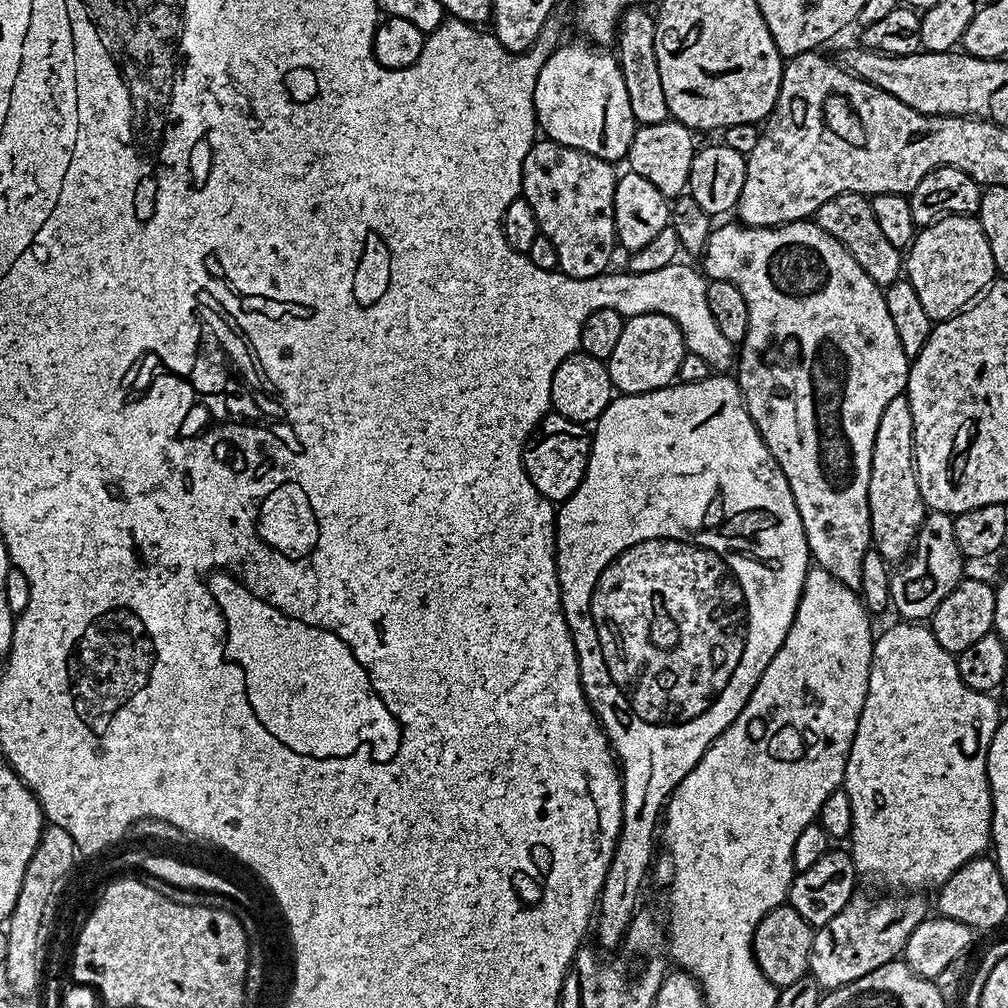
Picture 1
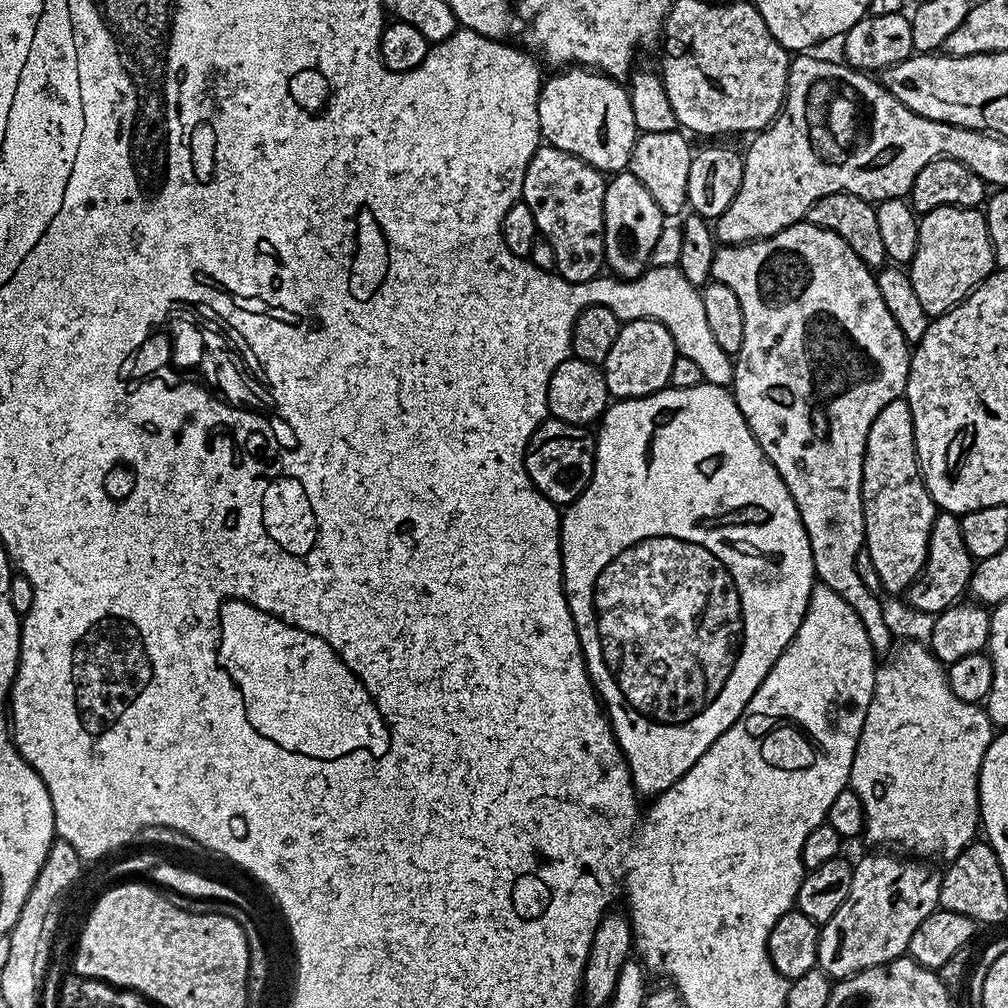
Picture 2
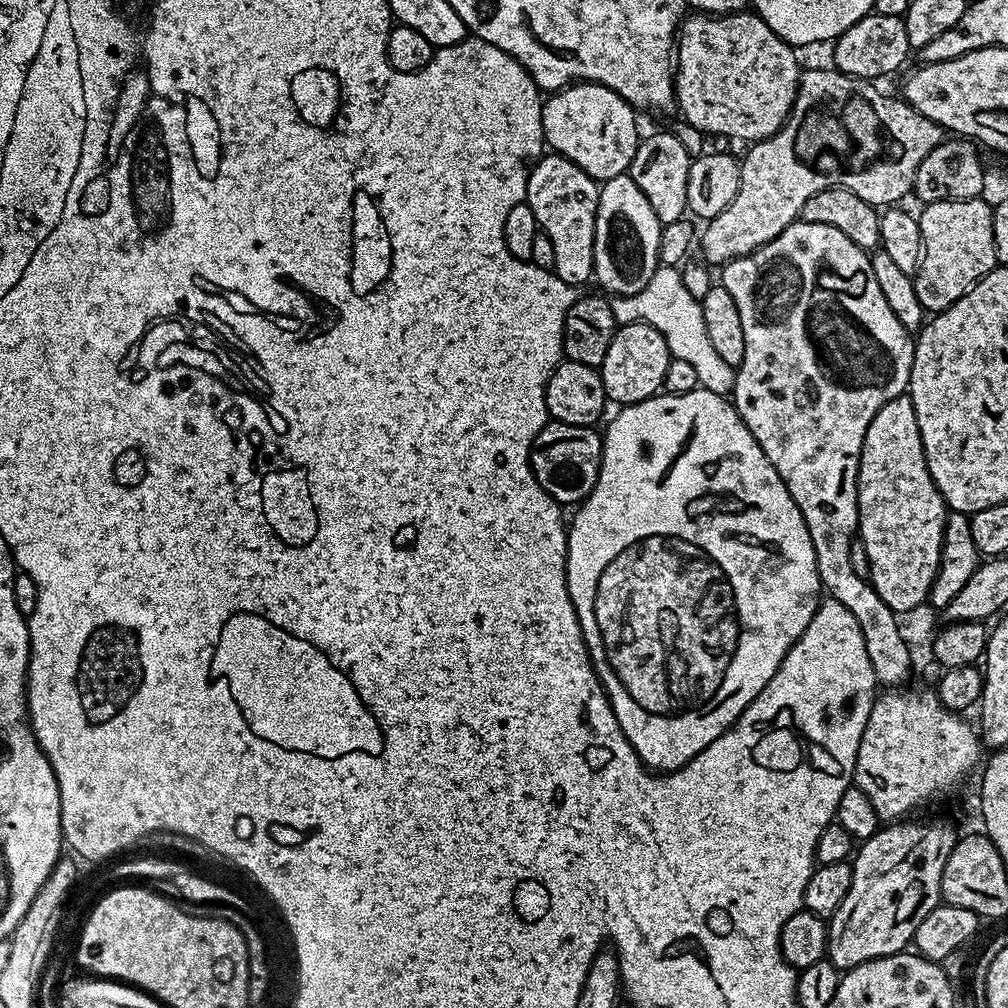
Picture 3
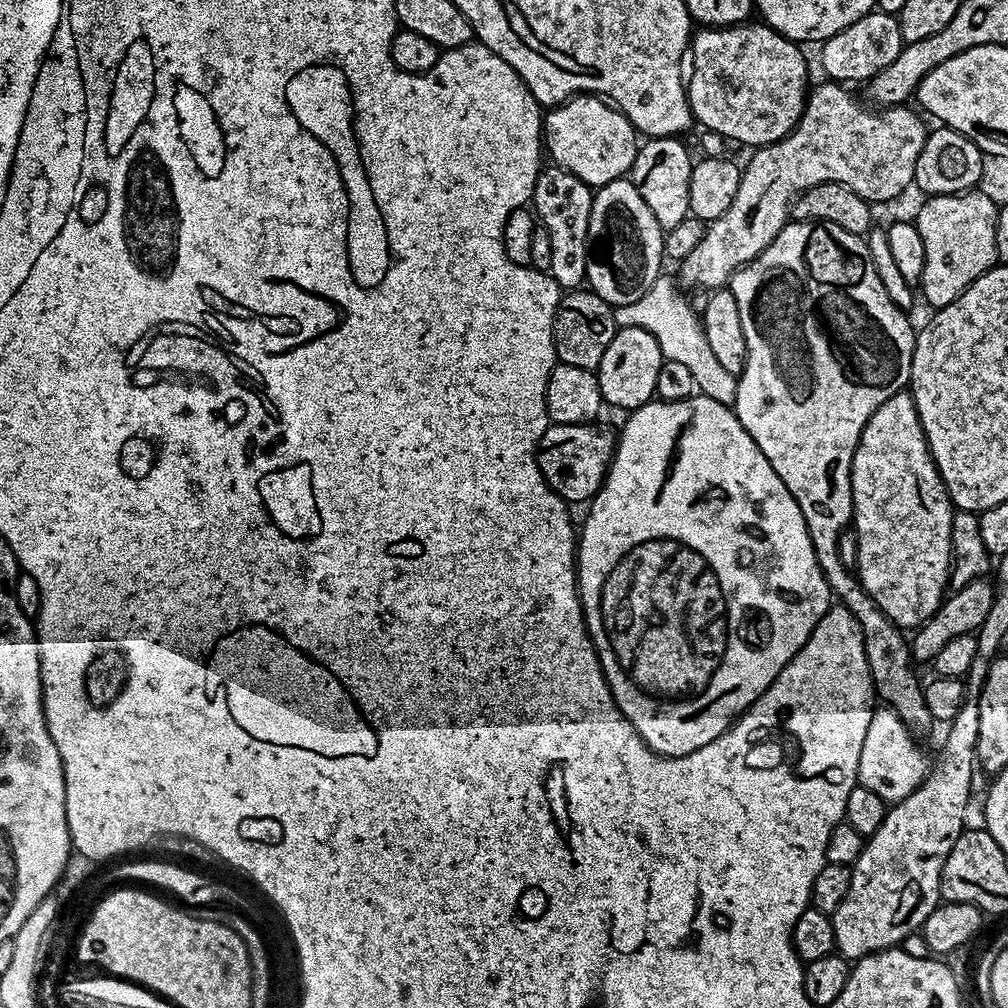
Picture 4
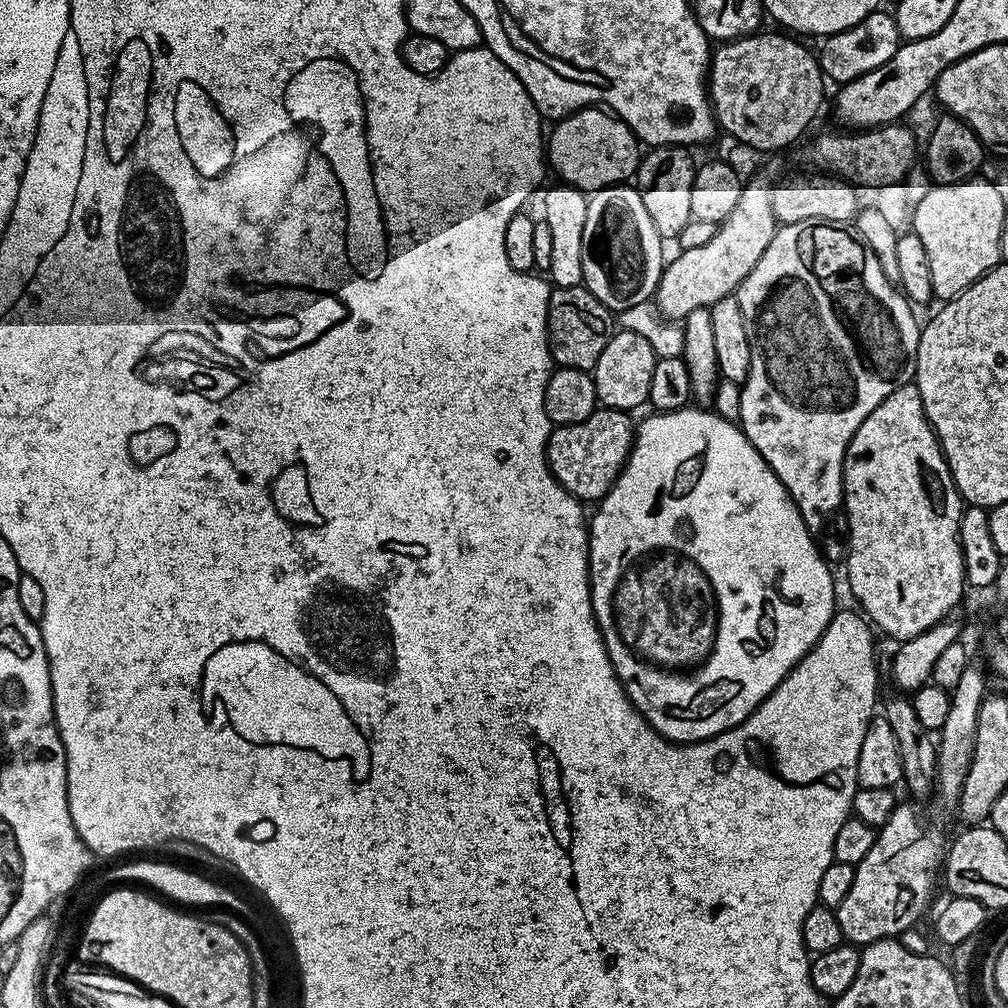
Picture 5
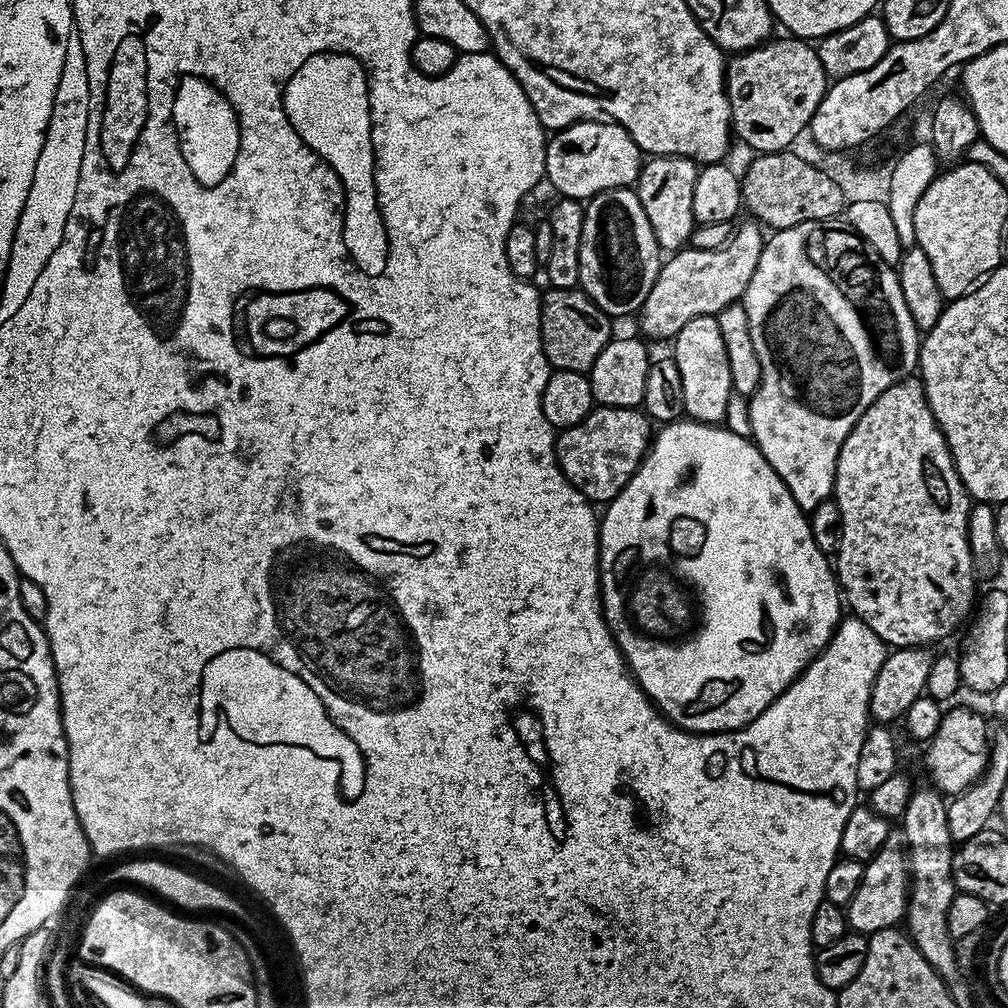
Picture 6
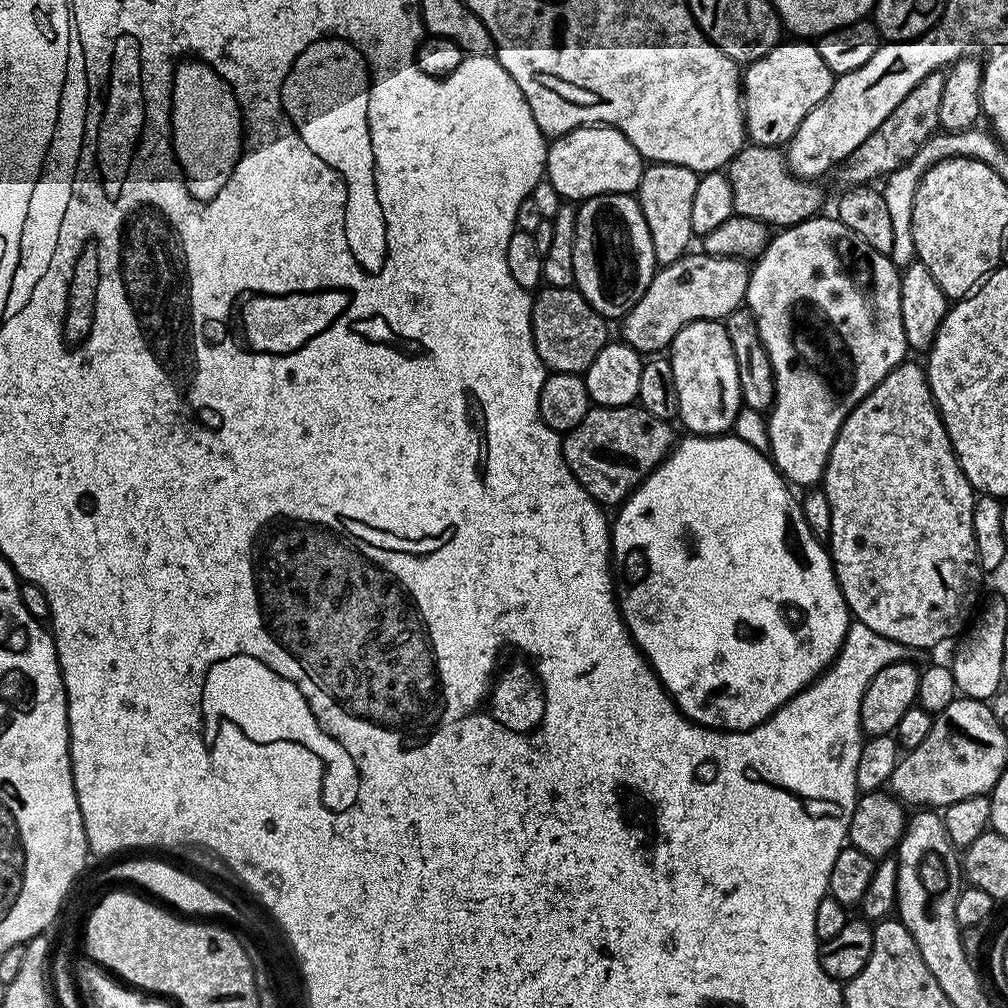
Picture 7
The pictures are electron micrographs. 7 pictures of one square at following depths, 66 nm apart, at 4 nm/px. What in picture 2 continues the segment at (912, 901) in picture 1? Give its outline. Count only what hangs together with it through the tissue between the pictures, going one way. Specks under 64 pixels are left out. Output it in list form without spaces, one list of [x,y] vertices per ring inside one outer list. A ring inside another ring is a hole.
[[[876,850],[876,853],[855,861],[846,901],[842,902],[834,917],[821,927],[817,965],[834,980],[853,976],[862,969],[873,968],[905,955],[914,931],[918,930],[918,926],[930,913],[937,911],[940,902],[941,869],[920,858],[900,858],[884,852],[887,851]]]

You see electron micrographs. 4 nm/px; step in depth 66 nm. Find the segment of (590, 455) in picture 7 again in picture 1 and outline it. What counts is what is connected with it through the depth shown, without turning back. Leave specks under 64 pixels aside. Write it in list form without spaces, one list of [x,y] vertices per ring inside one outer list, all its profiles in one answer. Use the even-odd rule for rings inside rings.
[[[550,412],[537,424],[524,448],[524,469],[538,490],[553,504],[564,503],[572,496],[585,476],[591,452],[591,433],[583,424],[576,424],[562,415]]]

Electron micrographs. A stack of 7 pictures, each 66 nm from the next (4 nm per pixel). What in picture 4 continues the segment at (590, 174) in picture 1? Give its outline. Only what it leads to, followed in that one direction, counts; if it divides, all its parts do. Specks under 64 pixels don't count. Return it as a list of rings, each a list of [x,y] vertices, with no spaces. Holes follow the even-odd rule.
[[[548,166],[541,171],[536,179],[536,185],[532,191],[531,207],[538,217],[539,223],[550,234],[550,266],[551,276],[560,283],[561,289],[576,290],[585,283],[586,262],[588,261],[588,231],[590,230],[590,210],[594,190],[582,178],[570,174],[564,168]]]

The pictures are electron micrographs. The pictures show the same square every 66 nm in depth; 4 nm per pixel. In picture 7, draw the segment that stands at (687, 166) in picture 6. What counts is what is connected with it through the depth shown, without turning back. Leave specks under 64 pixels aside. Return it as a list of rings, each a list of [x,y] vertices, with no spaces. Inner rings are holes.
[[[652,162],[645,167],[640,179],[638,199],[642,218],[646,218],[646,226],[650,230],[650,242],[654,242],[657,265],[678,262],[678,258],[689,251],[688,243],[694,240],[690,210],[694,207],[694,190],[698,190],[699,181],[698,173],[686,166]]]

